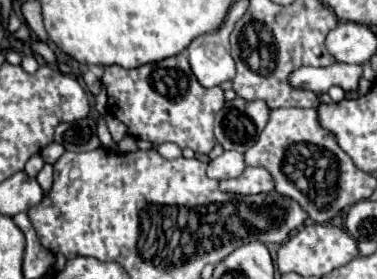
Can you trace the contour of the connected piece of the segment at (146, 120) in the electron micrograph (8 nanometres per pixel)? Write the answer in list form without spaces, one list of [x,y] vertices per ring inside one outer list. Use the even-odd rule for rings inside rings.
[[[185,54],[133,70],[107,66],[103,82],[107,86],[107,112],[127,126],[129,136],[157,144],[173,142],[179,148],[191,148],[201,154],[209,154],[215,146],[213,120],[223,108],[223,90],[203,88],[193,76]]]

